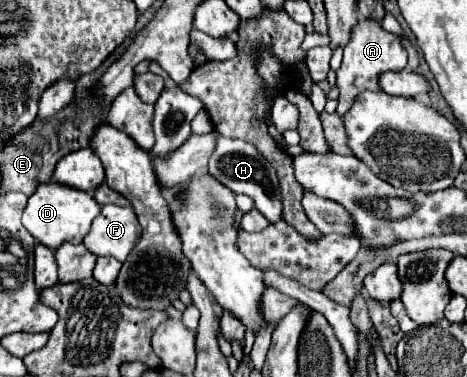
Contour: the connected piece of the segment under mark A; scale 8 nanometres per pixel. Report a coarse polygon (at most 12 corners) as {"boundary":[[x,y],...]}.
{"boundary":[[359,20],[337,70],[347,114],[359,92],[381,92],[381,72],[407,66],[399,38]]}

